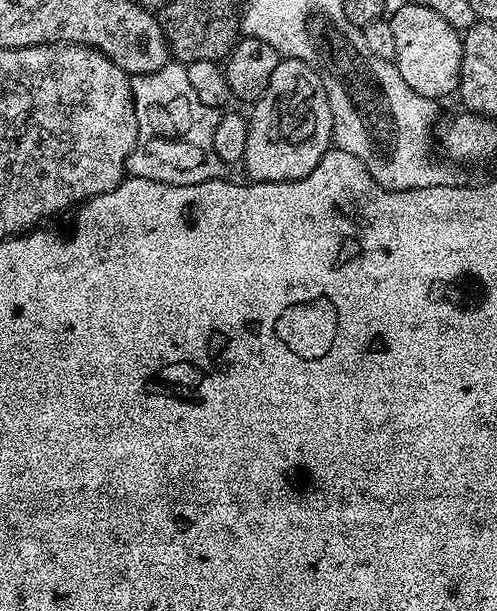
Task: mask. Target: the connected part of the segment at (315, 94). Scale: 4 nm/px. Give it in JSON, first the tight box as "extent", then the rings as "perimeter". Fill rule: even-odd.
{"extent":[243,57,333,182],"perimeter":[[[282,57],[267,92],[252,103],[251,110],[243,167],[252,181],[294,182],[306,178],[331,149],[333,113],[323,80],[297,58]]]}

